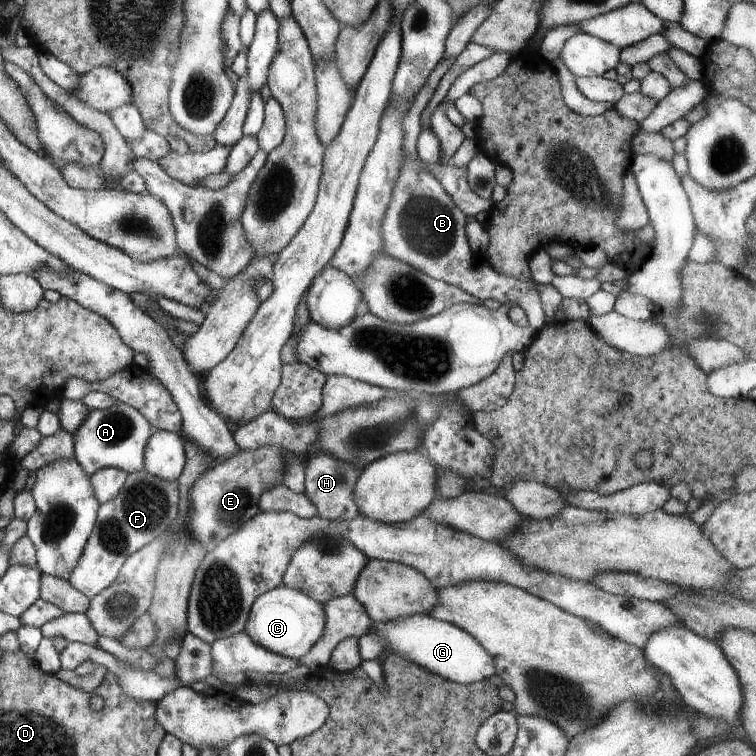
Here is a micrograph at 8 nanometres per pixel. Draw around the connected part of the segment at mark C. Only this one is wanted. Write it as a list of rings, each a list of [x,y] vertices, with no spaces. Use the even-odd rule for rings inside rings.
[[[281,583],[253,600],[242,631],[251,642],[256,642],[266,651],[293,660],[307,661],[313,643],[321,638],[325,626],[323,606],[310,596],[305,596],[304,592],[297,592]]]

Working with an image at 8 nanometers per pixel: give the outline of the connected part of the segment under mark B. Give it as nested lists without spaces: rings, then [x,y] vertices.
[[[456,56],[441,58],[435,68],[427,76],[425,84],[417,90],[411,100],[409,112],[401,118],[401,168],[399,176],[393,184],[391,200],[385,208],[385,216],[381,218],[381,246],[386,255],[395,260],[413,266],[435,280],[460,288],[463,292],[473,295],[477,301],[493,299],[499,304],[515,304],[524,309],[528,325],[538,331],[545,324],[545,314],[541,308],[539,290],[532,279],[513,280],[508,276],[497,274],[490,264],[480,255],[471,252],[467,242],[464,225],[469,221],[451,196],[441,188],[441,184],[417,162],[416,142],[419,136],[419,115],[429,102],[444,72],[453,64]]]

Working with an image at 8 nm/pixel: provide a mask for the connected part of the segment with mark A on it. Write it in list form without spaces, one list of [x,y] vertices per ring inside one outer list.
[[[116,402],[108,408],[90,409],[77,430],[73,431],[73,456],[87,476],[105,466],[132,473],[143,469],[144,448],[152,431],[145,417],[127,404]]]

